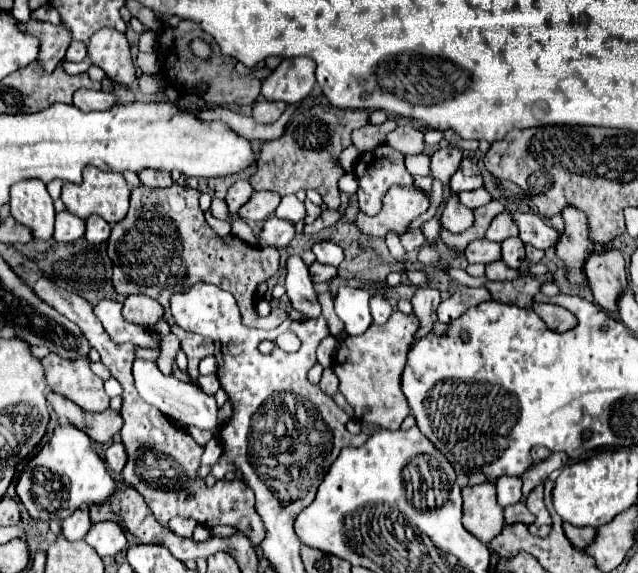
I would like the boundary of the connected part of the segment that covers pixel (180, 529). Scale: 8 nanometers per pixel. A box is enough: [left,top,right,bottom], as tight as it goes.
[169,518,197,536]

